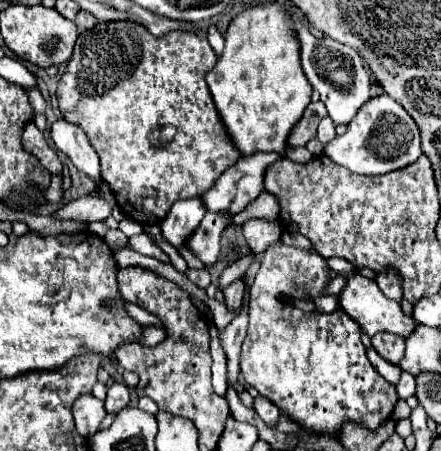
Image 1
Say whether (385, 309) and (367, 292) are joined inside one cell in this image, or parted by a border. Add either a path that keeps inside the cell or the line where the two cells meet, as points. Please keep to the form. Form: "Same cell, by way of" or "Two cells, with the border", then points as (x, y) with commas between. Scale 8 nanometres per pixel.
Same cell, by way of (372, 305)

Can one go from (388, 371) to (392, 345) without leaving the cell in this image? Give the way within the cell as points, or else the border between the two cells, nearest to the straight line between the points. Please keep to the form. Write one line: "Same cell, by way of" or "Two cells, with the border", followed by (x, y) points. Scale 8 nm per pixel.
Two cells, with the border (372, 346), (374, 347), (374, 350), (378, 352), (380, 356), (382, 356), (383, 359), (387, 360), (387, 363), (399, 364)

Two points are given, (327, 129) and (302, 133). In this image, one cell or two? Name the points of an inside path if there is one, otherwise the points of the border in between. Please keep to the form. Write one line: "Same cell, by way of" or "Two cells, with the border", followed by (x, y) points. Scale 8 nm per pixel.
Two cells, with the border (316, 137), (317, 129), (320, 125), (320, 122), (326, 116), (329, 116)

